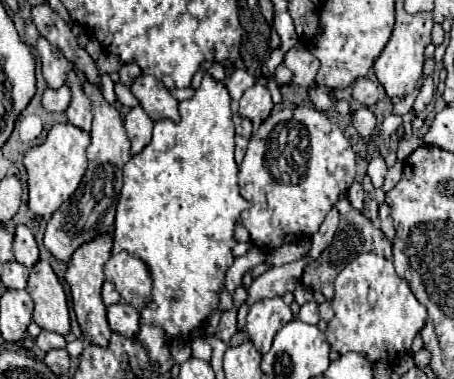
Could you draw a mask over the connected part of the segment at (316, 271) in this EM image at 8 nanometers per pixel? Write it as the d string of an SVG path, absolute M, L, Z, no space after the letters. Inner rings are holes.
M339 200L337 202L339 214L341 214L341 222L339 222L339 230L329 246L329 252L325 248L325 252L321 252L321 256L317 260L311 260L301 276L301 284L307 286L309 290L319 290L325 294L327 300L333 298L333 282L339 274L341 268L345 268L353 258L357 258L363 252L375 252L383 258L391 258L391 242L385 238L385 234L381 234L381 230L377 226L373 226L361 212L353 210L349 200Z

